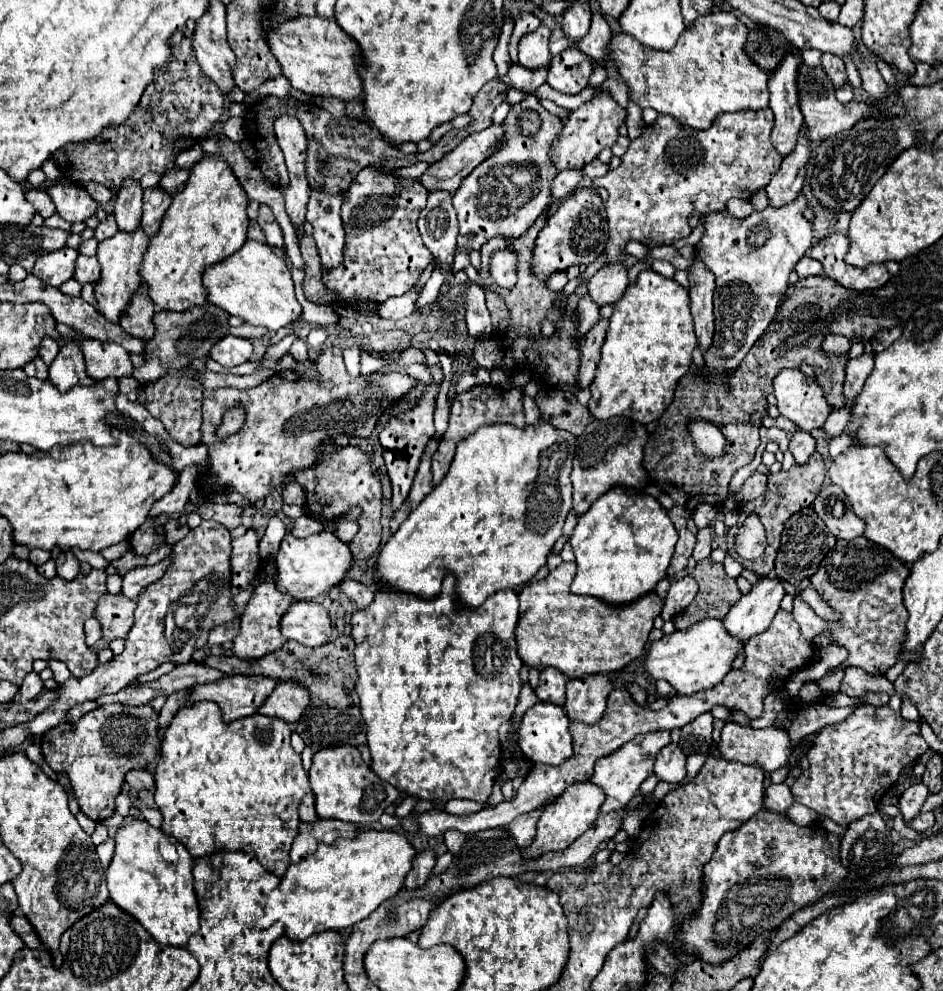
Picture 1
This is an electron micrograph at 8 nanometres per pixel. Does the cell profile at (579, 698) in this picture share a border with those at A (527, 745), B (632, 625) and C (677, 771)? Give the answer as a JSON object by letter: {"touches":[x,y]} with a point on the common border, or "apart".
{"A":{"touches":[566,714]},"B":{"touches":[589,674]},"C":"apart"}

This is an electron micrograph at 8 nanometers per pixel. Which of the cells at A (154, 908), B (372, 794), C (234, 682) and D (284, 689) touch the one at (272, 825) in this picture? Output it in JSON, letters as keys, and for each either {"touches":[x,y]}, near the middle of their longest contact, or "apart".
{"A":{"touches":[177,842]},"B":{"touches":[308,781]},"C":{"touches":[220,711]},"D":{"touches":[275,717]}}

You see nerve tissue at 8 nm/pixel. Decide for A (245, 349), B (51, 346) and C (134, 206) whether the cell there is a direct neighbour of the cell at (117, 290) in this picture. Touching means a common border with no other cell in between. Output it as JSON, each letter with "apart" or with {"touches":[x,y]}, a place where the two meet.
{"A":"apart","B":"apart","C":{"touches":[129,231]}}

